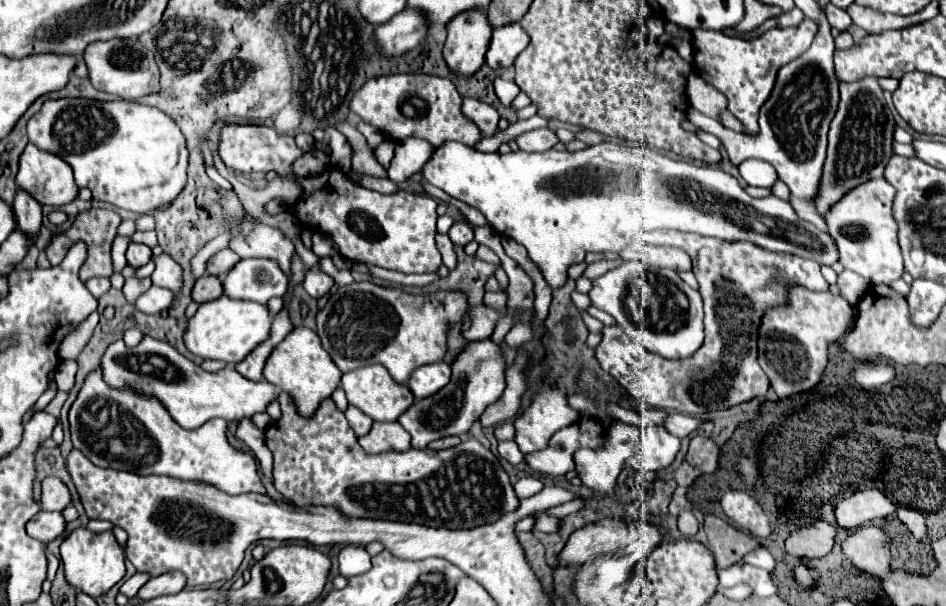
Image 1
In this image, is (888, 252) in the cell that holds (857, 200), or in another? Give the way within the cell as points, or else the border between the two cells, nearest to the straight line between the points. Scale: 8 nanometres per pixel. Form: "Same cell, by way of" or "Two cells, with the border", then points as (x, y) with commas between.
Same cell, by way of (875, 225)

